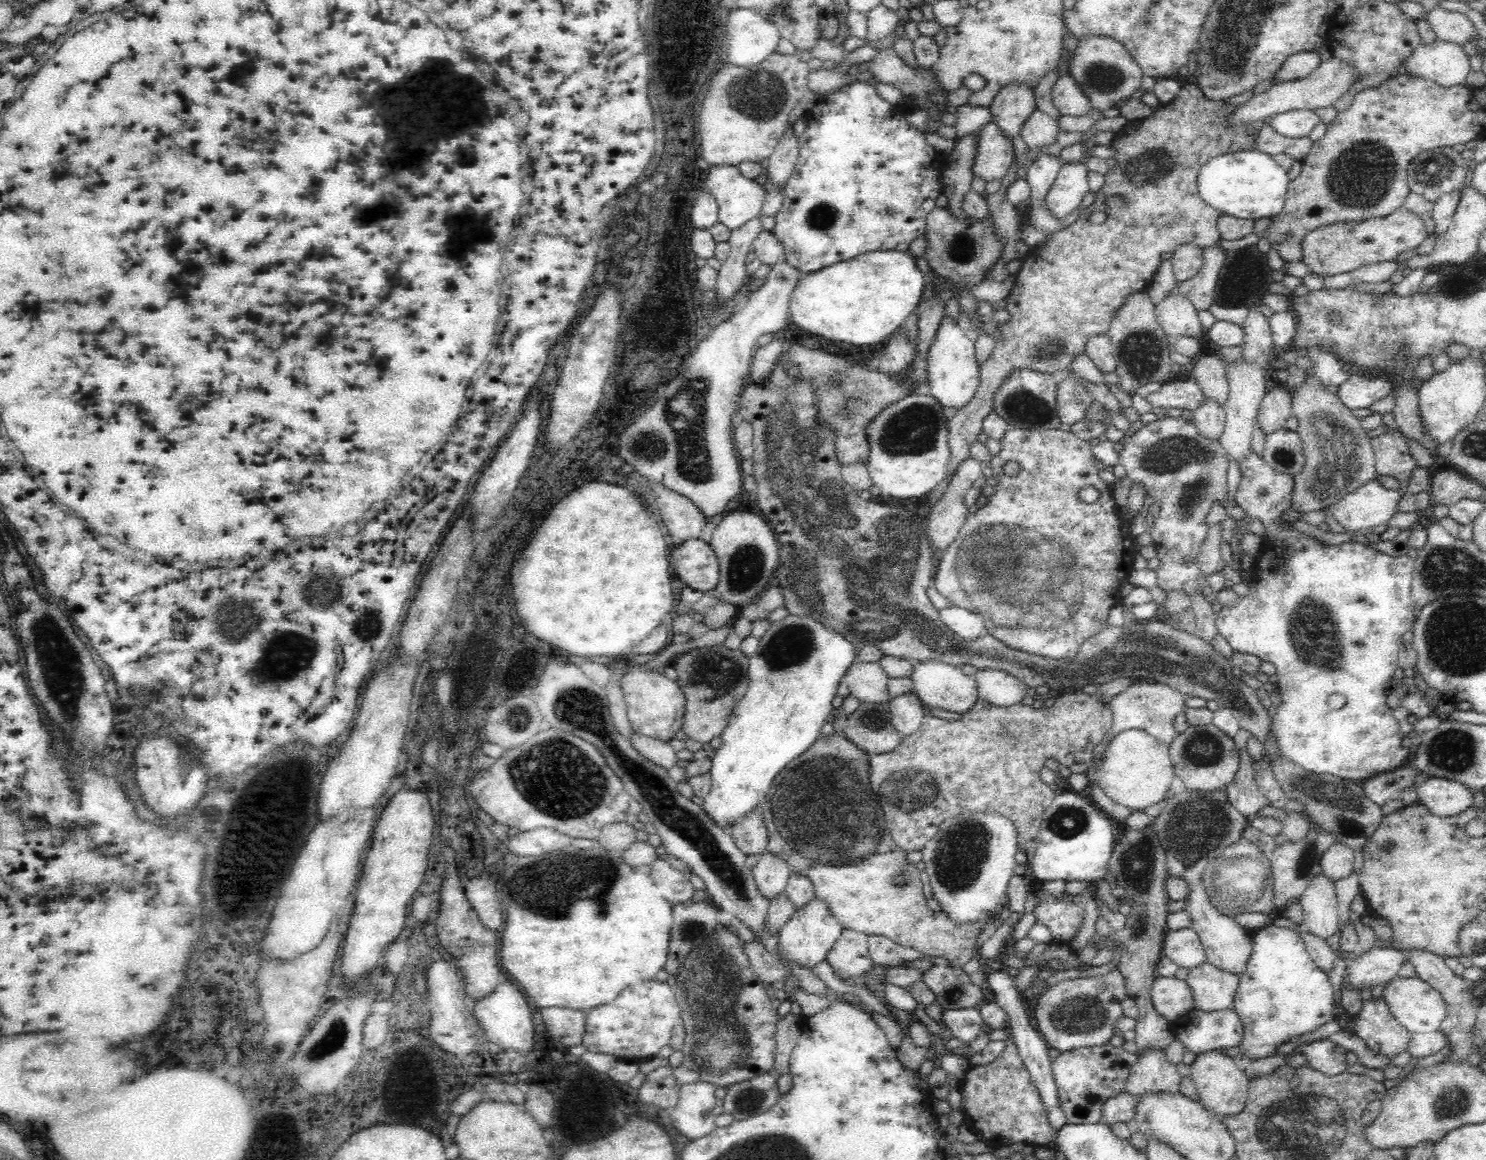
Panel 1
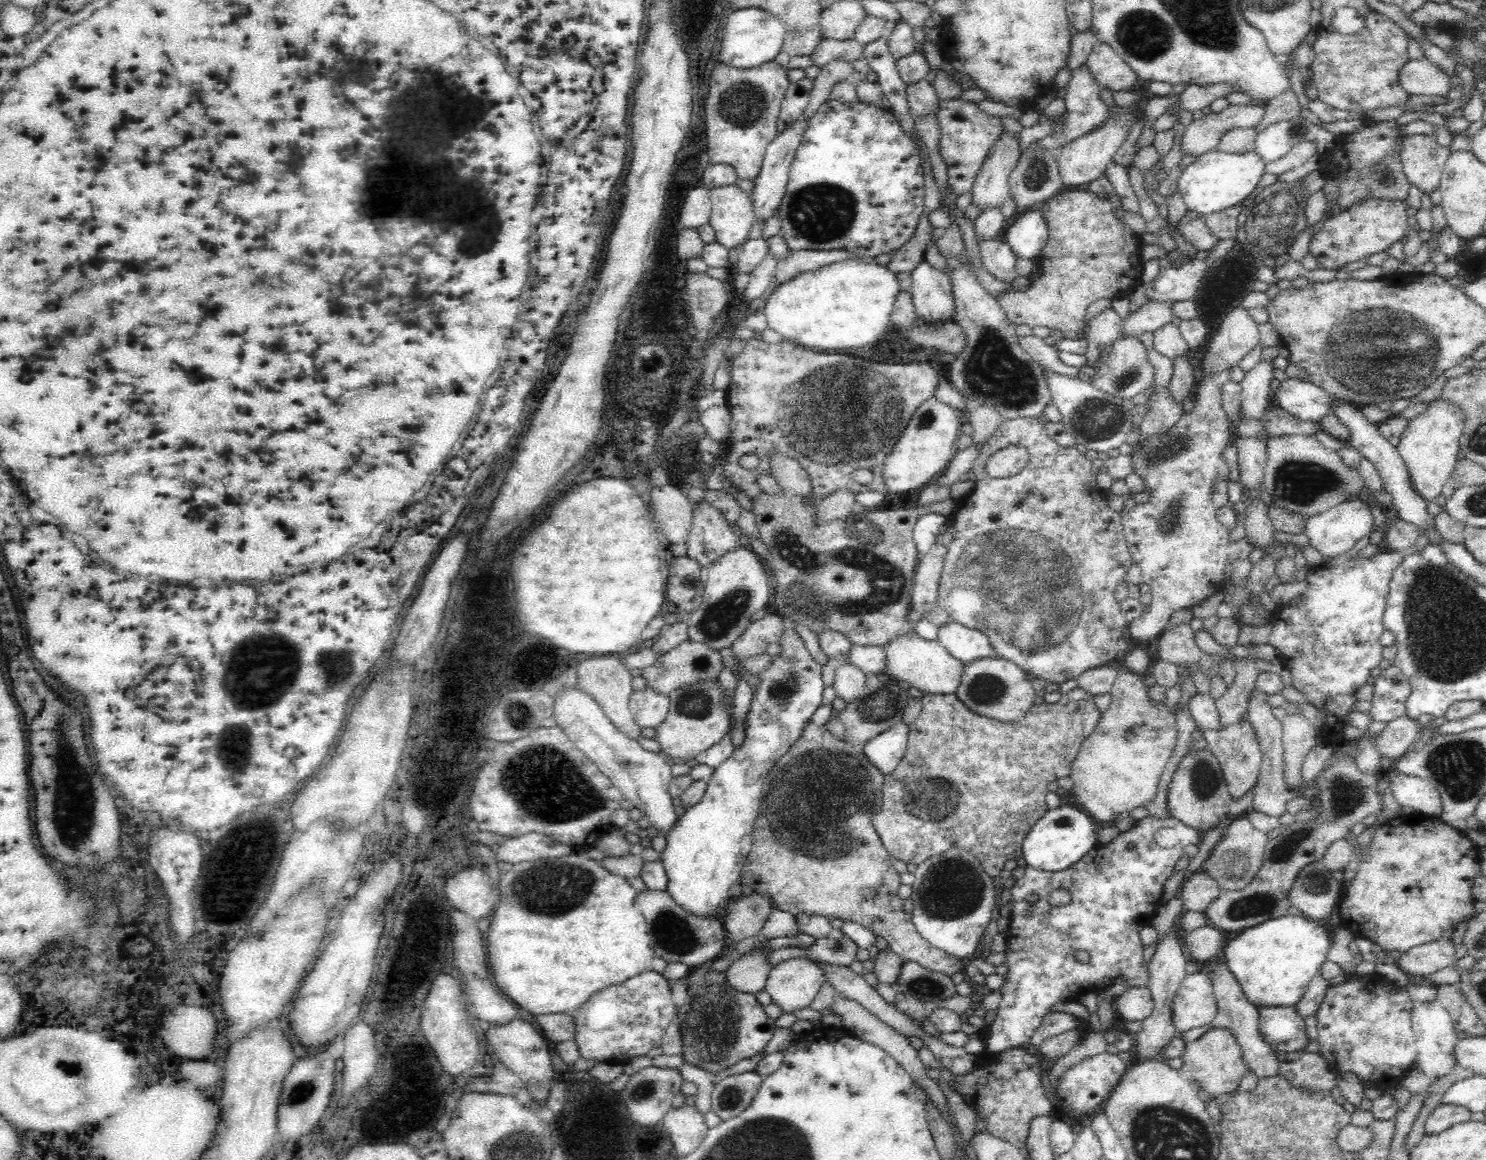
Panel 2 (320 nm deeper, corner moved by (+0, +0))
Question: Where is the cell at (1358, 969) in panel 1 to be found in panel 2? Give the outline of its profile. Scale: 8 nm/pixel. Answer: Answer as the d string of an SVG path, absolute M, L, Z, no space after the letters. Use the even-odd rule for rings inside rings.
M1452 938L1440 939L1410 948L1402 953L1395 963L1398 969L1410 978L1427 976L1442 968L1453 965L1456 957L1456 946Z

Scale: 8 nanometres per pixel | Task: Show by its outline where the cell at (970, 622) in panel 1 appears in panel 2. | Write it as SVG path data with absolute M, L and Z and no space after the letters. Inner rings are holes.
M954 620L938 627L936 639L953 657L965 664L993 656L992 645L984 633Z

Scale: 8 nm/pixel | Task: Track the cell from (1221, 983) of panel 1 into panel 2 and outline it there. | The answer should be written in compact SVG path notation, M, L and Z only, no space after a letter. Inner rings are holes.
M1202 972L1184 977L1172 1002L1172 1025L1178 1032L1200 1029L1210 1024L1217 1013L1213 985Z

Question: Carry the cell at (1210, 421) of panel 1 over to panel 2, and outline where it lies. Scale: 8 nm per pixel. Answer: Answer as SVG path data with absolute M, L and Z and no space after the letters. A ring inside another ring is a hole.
M1243 306L1232 308L1224 316L1207 344L1202 359L1203 374L1212 374L1234 366L1259 344L1258 323Z

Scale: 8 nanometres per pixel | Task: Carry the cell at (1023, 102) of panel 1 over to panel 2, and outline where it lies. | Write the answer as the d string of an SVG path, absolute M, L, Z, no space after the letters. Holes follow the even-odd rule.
M1005 131L993 144L970 190L971 203L980 209L1000 209L1009 197L1008 179L1019 161L1018 138Z

